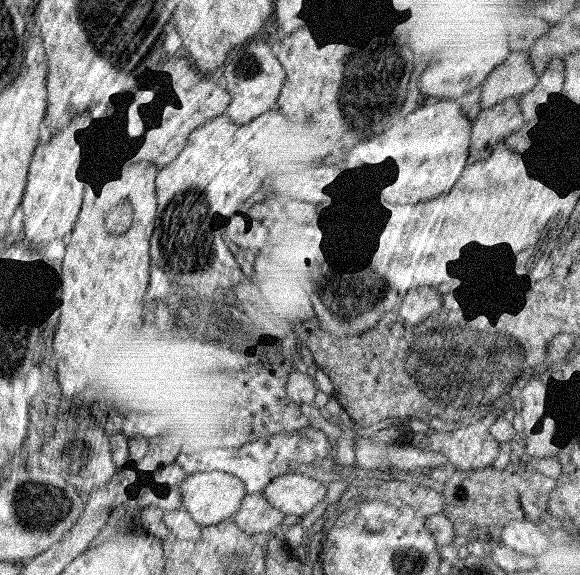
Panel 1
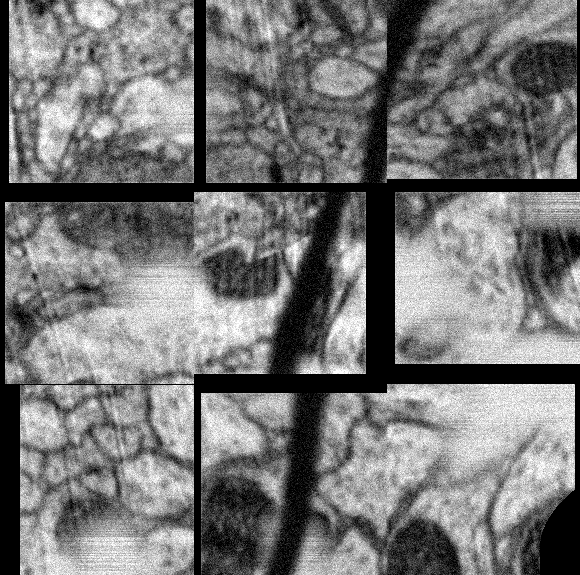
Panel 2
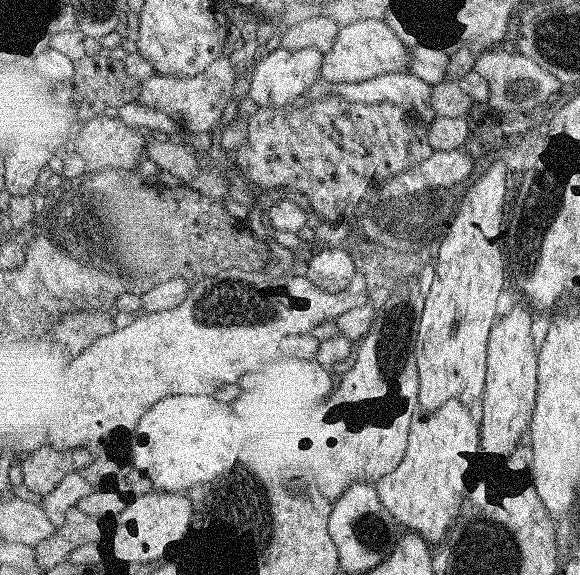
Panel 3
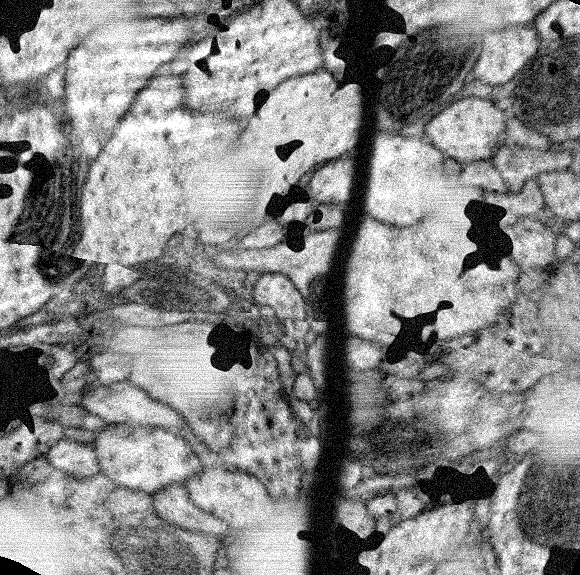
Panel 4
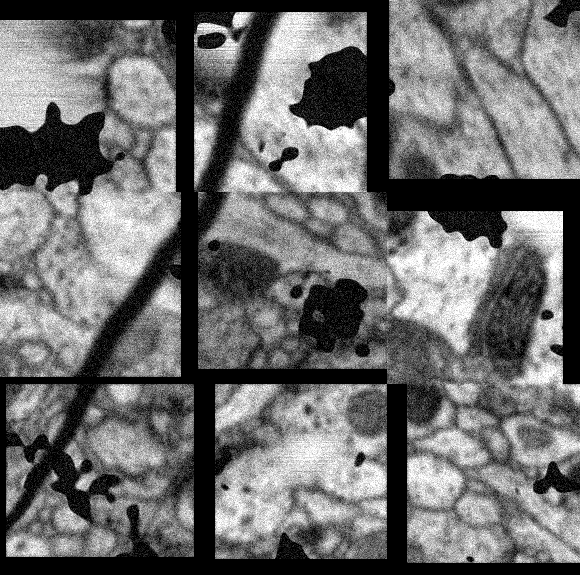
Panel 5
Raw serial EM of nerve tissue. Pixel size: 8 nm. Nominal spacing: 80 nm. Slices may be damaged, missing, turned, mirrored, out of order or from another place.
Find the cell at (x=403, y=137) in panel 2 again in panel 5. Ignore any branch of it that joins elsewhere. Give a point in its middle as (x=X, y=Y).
(x=468, y=418)

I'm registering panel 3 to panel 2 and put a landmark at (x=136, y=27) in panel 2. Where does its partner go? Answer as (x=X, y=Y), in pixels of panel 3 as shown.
(x=80, y=76)

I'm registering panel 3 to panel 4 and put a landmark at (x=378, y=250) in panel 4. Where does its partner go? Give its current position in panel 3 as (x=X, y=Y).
(x=169, y=377)

